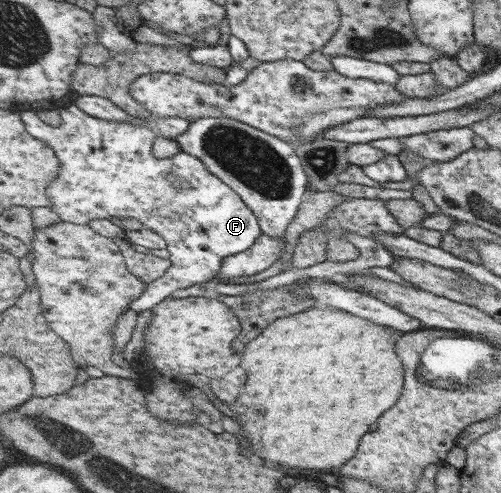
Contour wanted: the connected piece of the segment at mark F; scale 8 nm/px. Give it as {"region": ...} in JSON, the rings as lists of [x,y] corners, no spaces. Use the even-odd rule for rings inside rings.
{"region":[[[75,103],[59,108],[58,113],[62,121],[57,127],[44,123],[34,110],[21,110],[20,117],[27,130],[36,139],[49,142],[60,158],[59,176],[47,192],[51,196],[51,208],[59,214],[61,221],[90,226],[93,219],[132,218],[160,233],[168,241],[167,250],[169,259],[173,262],[172,267],[164,277],[148,284],[144,293],[131,303],[131,308],[138,313],[138,323],[130,343],[121,352],[127,362],[144,347],[143,331],[152,319],[151,308],[165,299],[239,296],[302,283],[309,279],[330,279],[340,273],[356,275],[372,267],[388,268],[393,263],[393,256],[371,237],[344,234],[343,237],[359,251],[355,260],[324,261],[306,269],[285,269],[273,277],[248,285],[209,282],[218,277],[226,258],[252,248],[263,231],[257,215],[246,205],[245,199],[210,170],[208,177],[198,177],[198,183],[192,187],[194,193],[190,191],[182,199],[182,185],[176,185],[176,177],[172,176],[174,159],[158,159],[153,147],[158,137],[174,139],[184,133],[191,122],[183,117],[157,116],[145,118],[143,123],[108,121],[85,112]]]}

